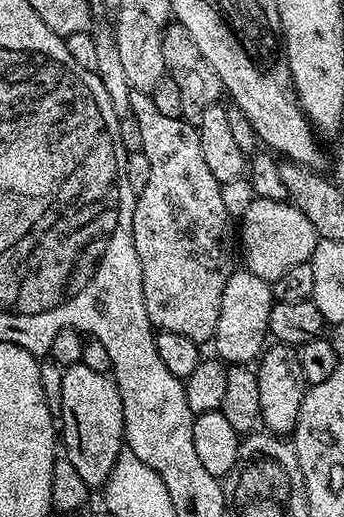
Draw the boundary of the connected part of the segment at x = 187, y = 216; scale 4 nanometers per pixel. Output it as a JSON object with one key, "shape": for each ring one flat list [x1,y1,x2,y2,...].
{"shape":[[132,90,129,104,131,117,141,124,143,154,149,156,149,184,137,195,133,212,133,244,141,260,147,315,156,331,177,332,194,342,210,343,217,332,217,316,221,316,225,280,237,268,236,223,225,212,217,176,205,164,198,129,184,117,164,116,145,92]]}

